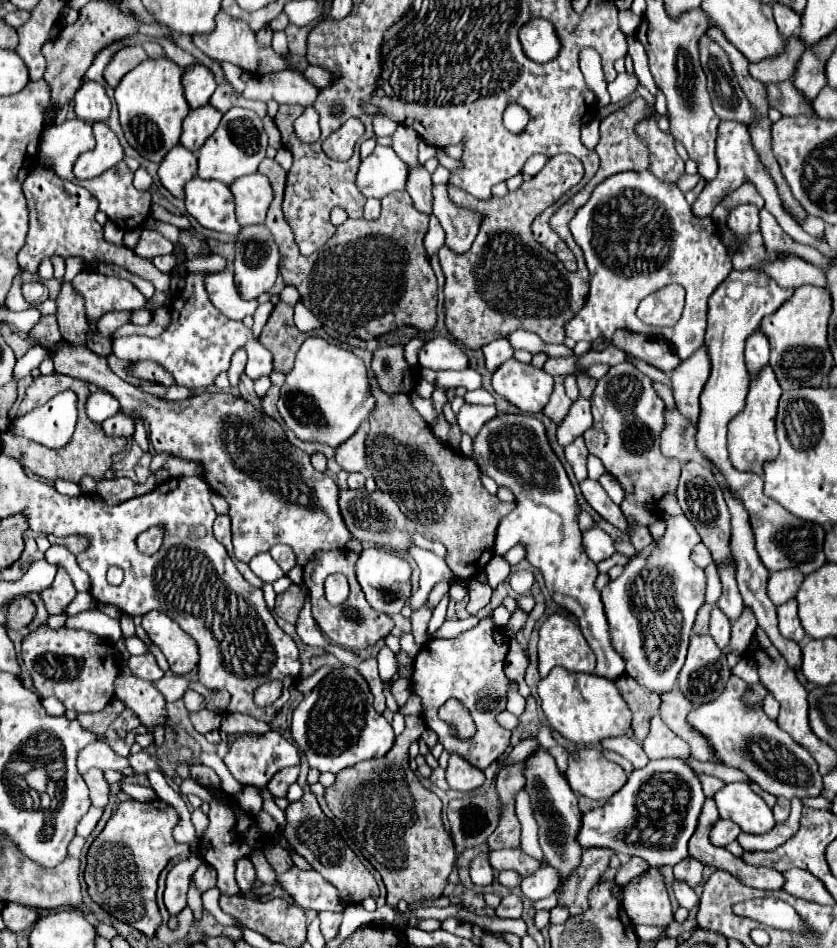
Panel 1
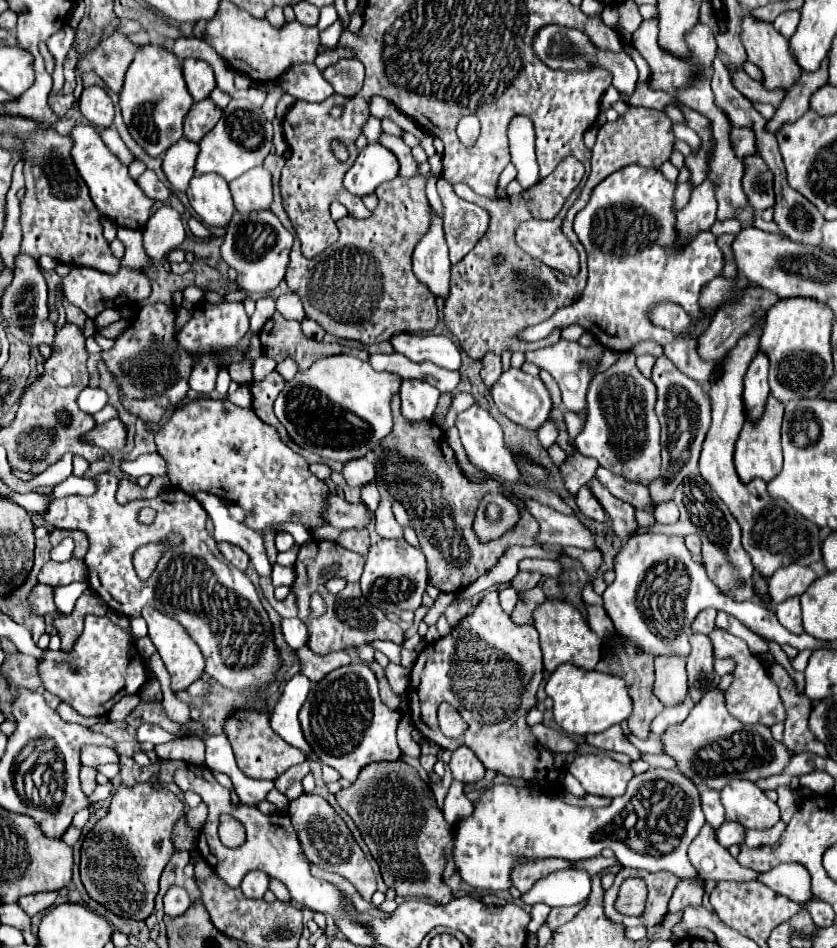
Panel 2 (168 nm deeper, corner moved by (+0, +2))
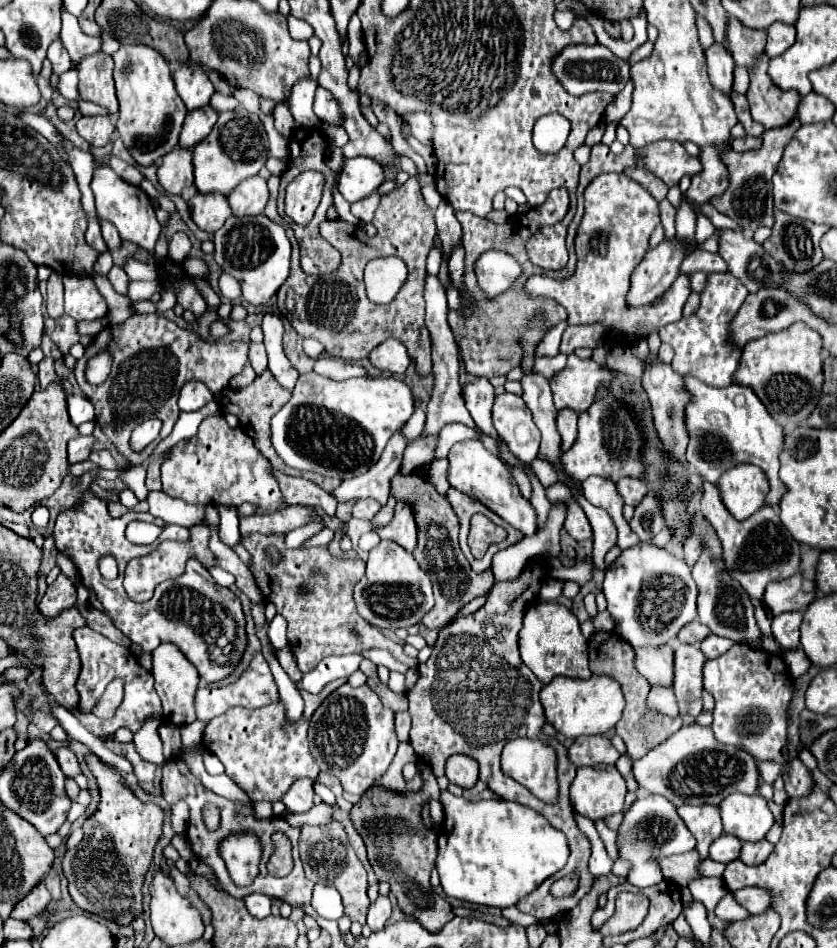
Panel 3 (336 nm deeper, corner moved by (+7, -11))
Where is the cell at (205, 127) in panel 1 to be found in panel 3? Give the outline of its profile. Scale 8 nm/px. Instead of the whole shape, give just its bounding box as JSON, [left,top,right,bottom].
[179,105,217,151]

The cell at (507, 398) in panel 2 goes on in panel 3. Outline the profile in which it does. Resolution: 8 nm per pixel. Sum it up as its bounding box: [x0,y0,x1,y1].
[493,391,541,463]

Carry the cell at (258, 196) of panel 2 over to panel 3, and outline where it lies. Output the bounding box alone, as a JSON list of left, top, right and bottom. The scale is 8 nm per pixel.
[227,175,269,217]

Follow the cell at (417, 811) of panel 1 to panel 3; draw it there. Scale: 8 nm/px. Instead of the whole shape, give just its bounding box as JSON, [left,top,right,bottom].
[349,771,455,931]

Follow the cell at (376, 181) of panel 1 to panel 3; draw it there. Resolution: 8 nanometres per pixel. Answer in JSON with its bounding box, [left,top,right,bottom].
[339,157,385,203]

